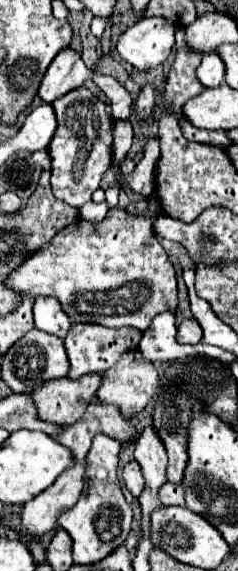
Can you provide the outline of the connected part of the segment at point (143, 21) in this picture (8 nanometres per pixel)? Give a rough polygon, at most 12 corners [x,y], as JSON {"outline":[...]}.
{"outline":[[140,17],[118,39],[118,53],[138,69],[168,59],[176,27]]}

